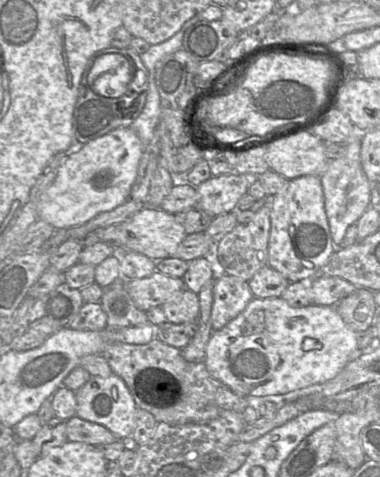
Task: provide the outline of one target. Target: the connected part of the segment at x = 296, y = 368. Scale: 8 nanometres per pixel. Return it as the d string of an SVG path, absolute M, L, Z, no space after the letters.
M253 297L243 312L222 329L213 331L205 350L209 373L240 396L283 395L334 377L359 353L357 333L343 321L335 306L311 304L291 307L281 297Z

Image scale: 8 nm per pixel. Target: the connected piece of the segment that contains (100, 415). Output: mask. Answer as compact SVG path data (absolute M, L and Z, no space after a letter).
M112 373L108 377L91 376L81 388L75 391L79 418L100 424L123 441L130 441L134 430L134 417L137 409L134 398L124 380Z

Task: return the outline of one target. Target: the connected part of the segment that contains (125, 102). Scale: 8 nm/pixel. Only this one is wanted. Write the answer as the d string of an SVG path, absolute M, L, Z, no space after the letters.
M110 47L88 63L73 111L74 142L87 143L113 129L129 127L142 111L148 93L148 69L132 48Z

